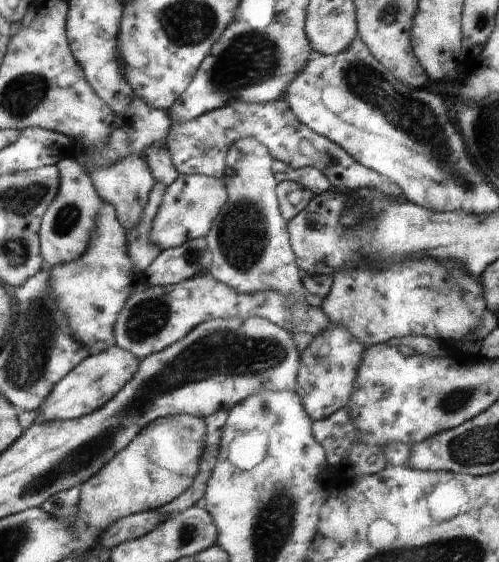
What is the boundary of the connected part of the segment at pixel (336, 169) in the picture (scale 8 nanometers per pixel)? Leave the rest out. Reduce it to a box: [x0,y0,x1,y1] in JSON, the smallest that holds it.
[167,99,402,198]

